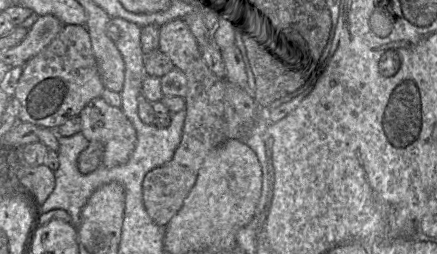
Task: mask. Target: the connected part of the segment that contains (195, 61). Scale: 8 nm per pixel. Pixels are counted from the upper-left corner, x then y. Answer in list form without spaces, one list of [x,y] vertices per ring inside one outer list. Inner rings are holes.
[[[181,18],[171,20],[159,27],[158,49],[166,54],[187,78],[187,93],[184,98],[186,117],[181,142],[172,159],[149,171],[142,182],[142,199],[146,212],[156,225],[165,227],[179,211],[195,184],[207,154],[226,140],[225,81],[217,77],[206,65],[194,35]]]

